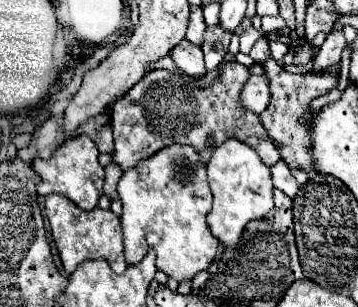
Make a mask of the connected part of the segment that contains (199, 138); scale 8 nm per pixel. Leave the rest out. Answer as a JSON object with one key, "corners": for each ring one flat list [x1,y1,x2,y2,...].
{"corners":[[236,60,222,64,222,76,210,88,196,88,172,70,148,72,144,80,112,106,110,116,116,144,112,162,122,170,130,170,140,160,152,156,154,150,174,142,192,144,196,150,204,150,206,146,220,146,226,140,236,138,258,150,264,164,274,166,280,160,280,152,268,136,268,130,262,126,260,116,252,110,244,110,240,102,240,90,250,76,250,68]]}

